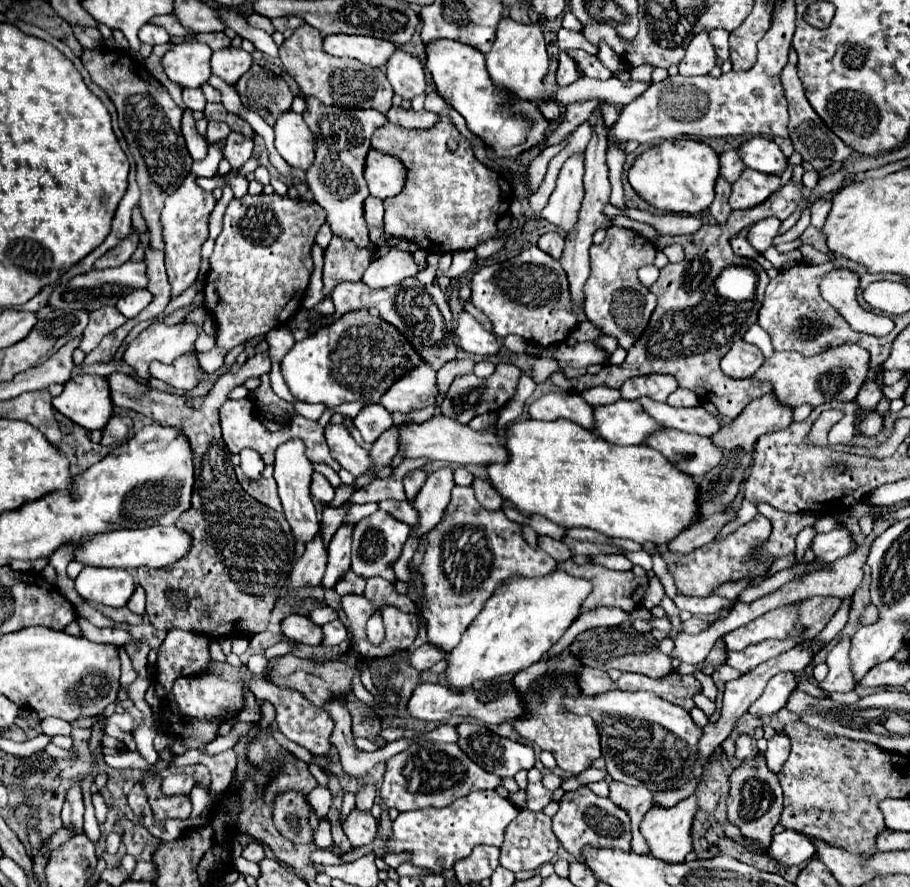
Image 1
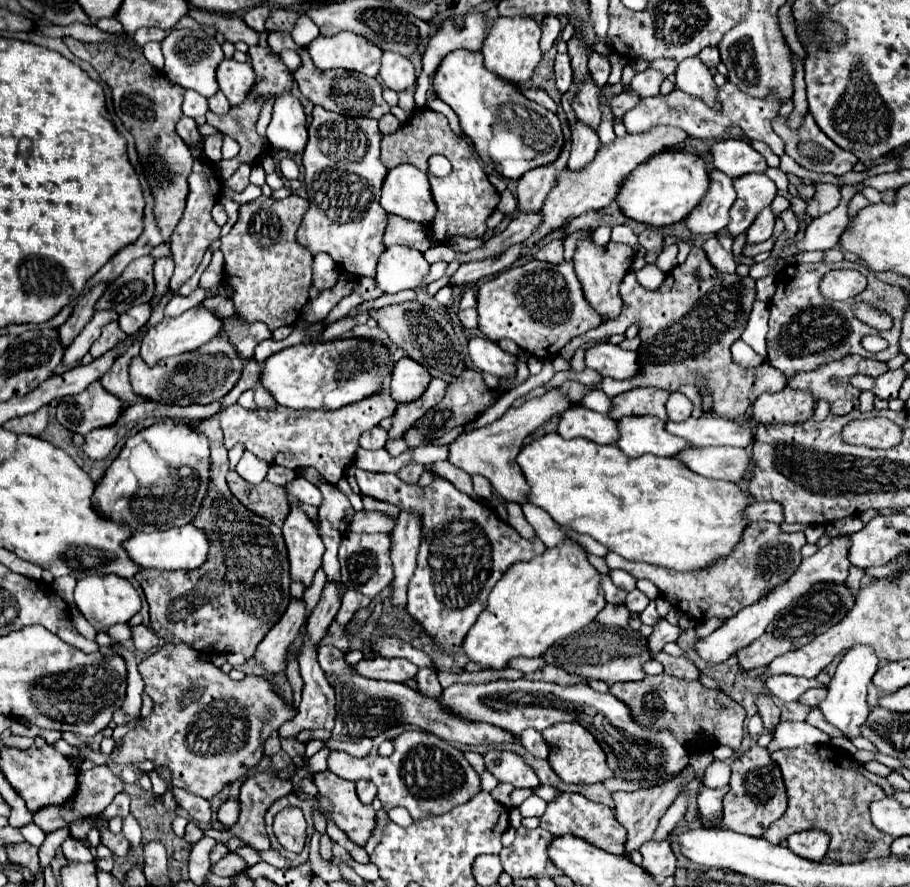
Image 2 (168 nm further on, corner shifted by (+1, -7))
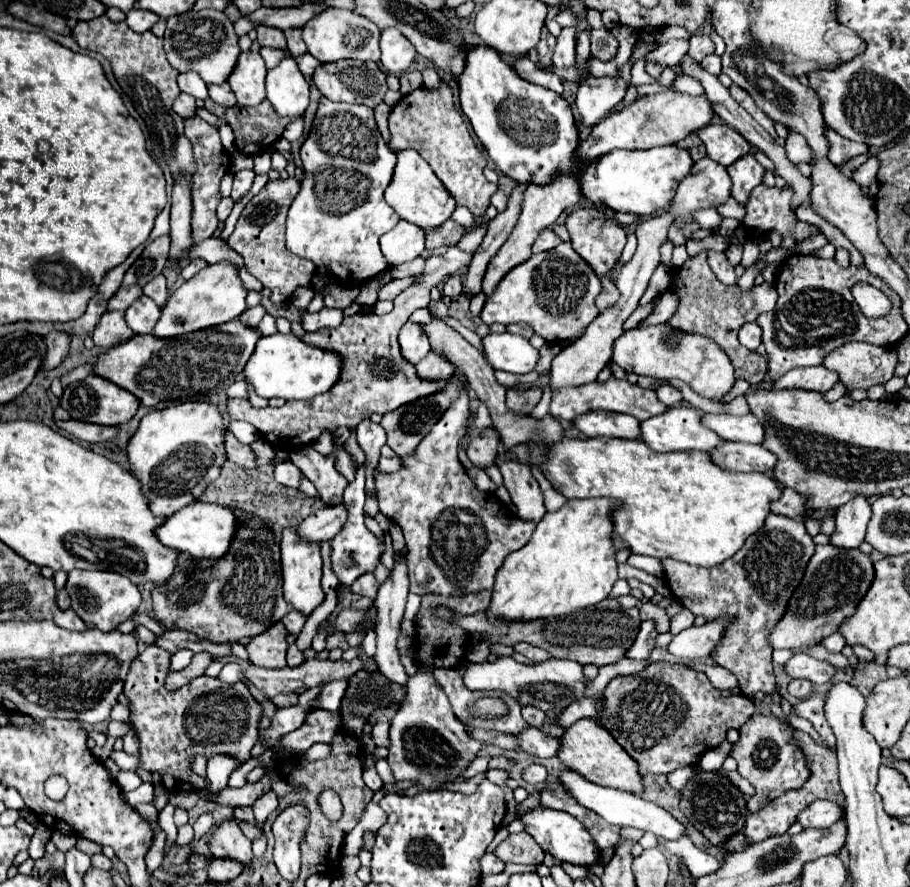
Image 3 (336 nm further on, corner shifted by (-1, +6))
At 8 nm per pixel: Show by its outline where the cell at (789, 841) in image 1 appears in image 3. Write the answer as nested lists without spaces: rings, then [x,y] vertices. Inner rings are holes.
[[[818,799],[814,803],[810,803],[800,815],[798,821],[802,823],[804,829],[812,827],[812,829],[828,829],[830,825],[834,825],[838,819],[842,819],[844,809],[838,803],[832,801],[824,801]]]

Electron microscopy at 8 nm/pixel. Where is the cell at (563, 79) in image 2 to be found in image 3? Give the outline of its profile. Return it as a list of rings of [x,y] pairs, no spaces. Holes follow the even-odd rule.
[[[574,27],[562,29],[562,33],[556,37],[556,49],[552,55],[554,67],[570,67],[574,65]]]

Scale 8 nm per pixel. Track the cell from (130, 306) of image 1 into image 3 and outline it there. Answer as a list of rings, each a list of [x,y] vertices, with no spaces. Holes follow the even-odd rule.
[[[140,297],[130,309],[126,309],[126,323],[136,335],[150,335],[160,317],[160,307],[150,297]]]

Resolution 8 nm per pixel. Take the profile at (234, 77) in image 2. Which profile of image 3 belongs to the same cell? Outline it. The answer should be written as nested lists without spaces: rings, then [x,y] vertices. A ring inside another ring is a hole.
[[[240,53],[238,65],[228,83],[242,107],[256,107],[266,99],[266,65],[260,53]]]

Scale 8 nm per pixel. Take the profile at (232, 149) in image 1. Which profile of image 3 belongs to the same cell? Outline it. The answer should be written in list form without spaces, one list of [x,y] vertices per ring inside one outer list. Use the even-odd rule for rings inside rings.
[[[238,171],[234,173],[234,185],[232,185],[232,193],[230,193],[230,199],[234,203],[238,203],[252,187],[252,181],[254,181],[254,171]]]

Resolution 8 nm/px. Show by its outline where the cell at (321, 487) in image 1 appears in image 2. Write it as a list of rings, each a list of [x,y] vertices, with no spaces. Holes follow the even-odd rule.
[[[294,478],[292,482],[288,482],[284,486],[284,490],[288,494],[296,496],[300,500],[300,504],[306,504],[306,506],[316,506],[318,508],[320,502],[322,502],[322,494],[320,494],[318,486],[308,482],[308,480],[304,480],[304,478]]]

